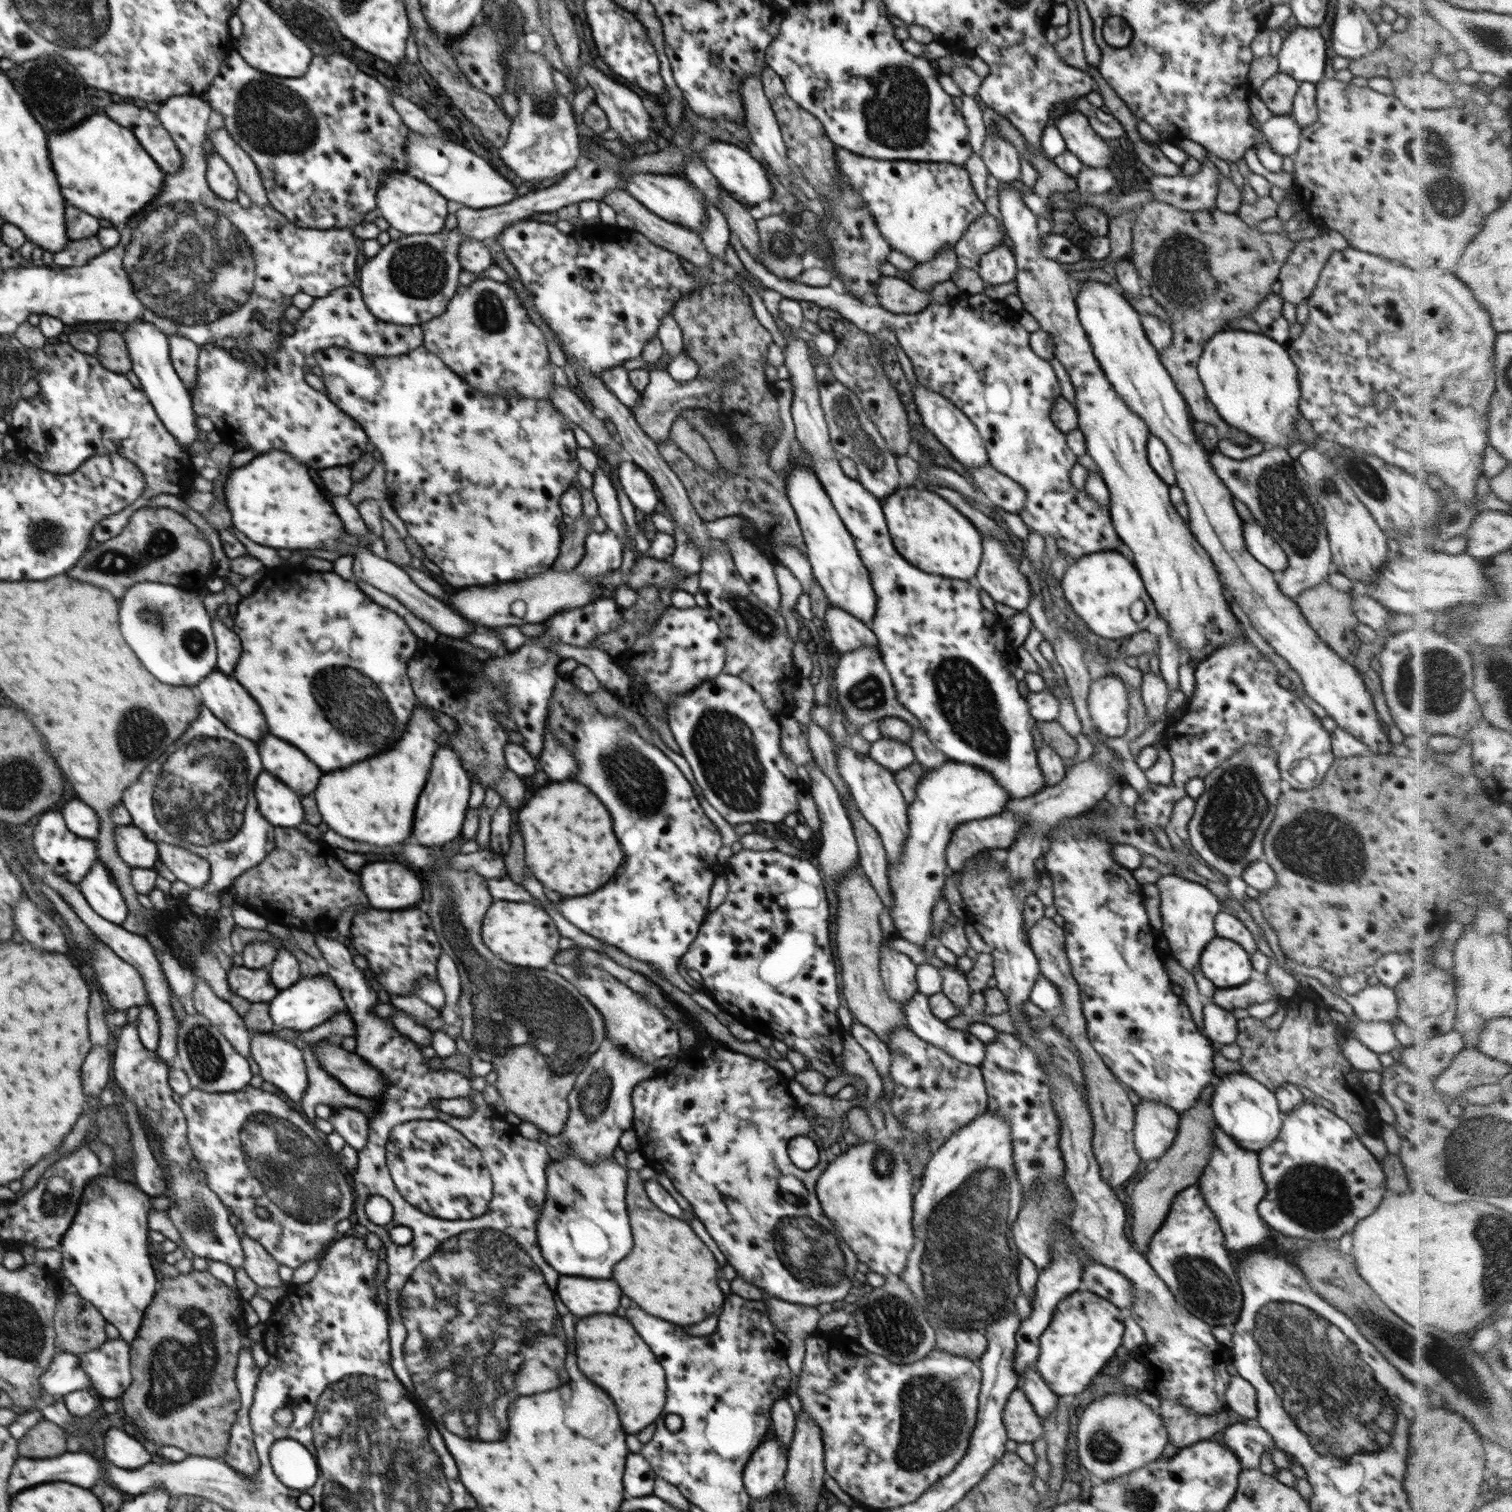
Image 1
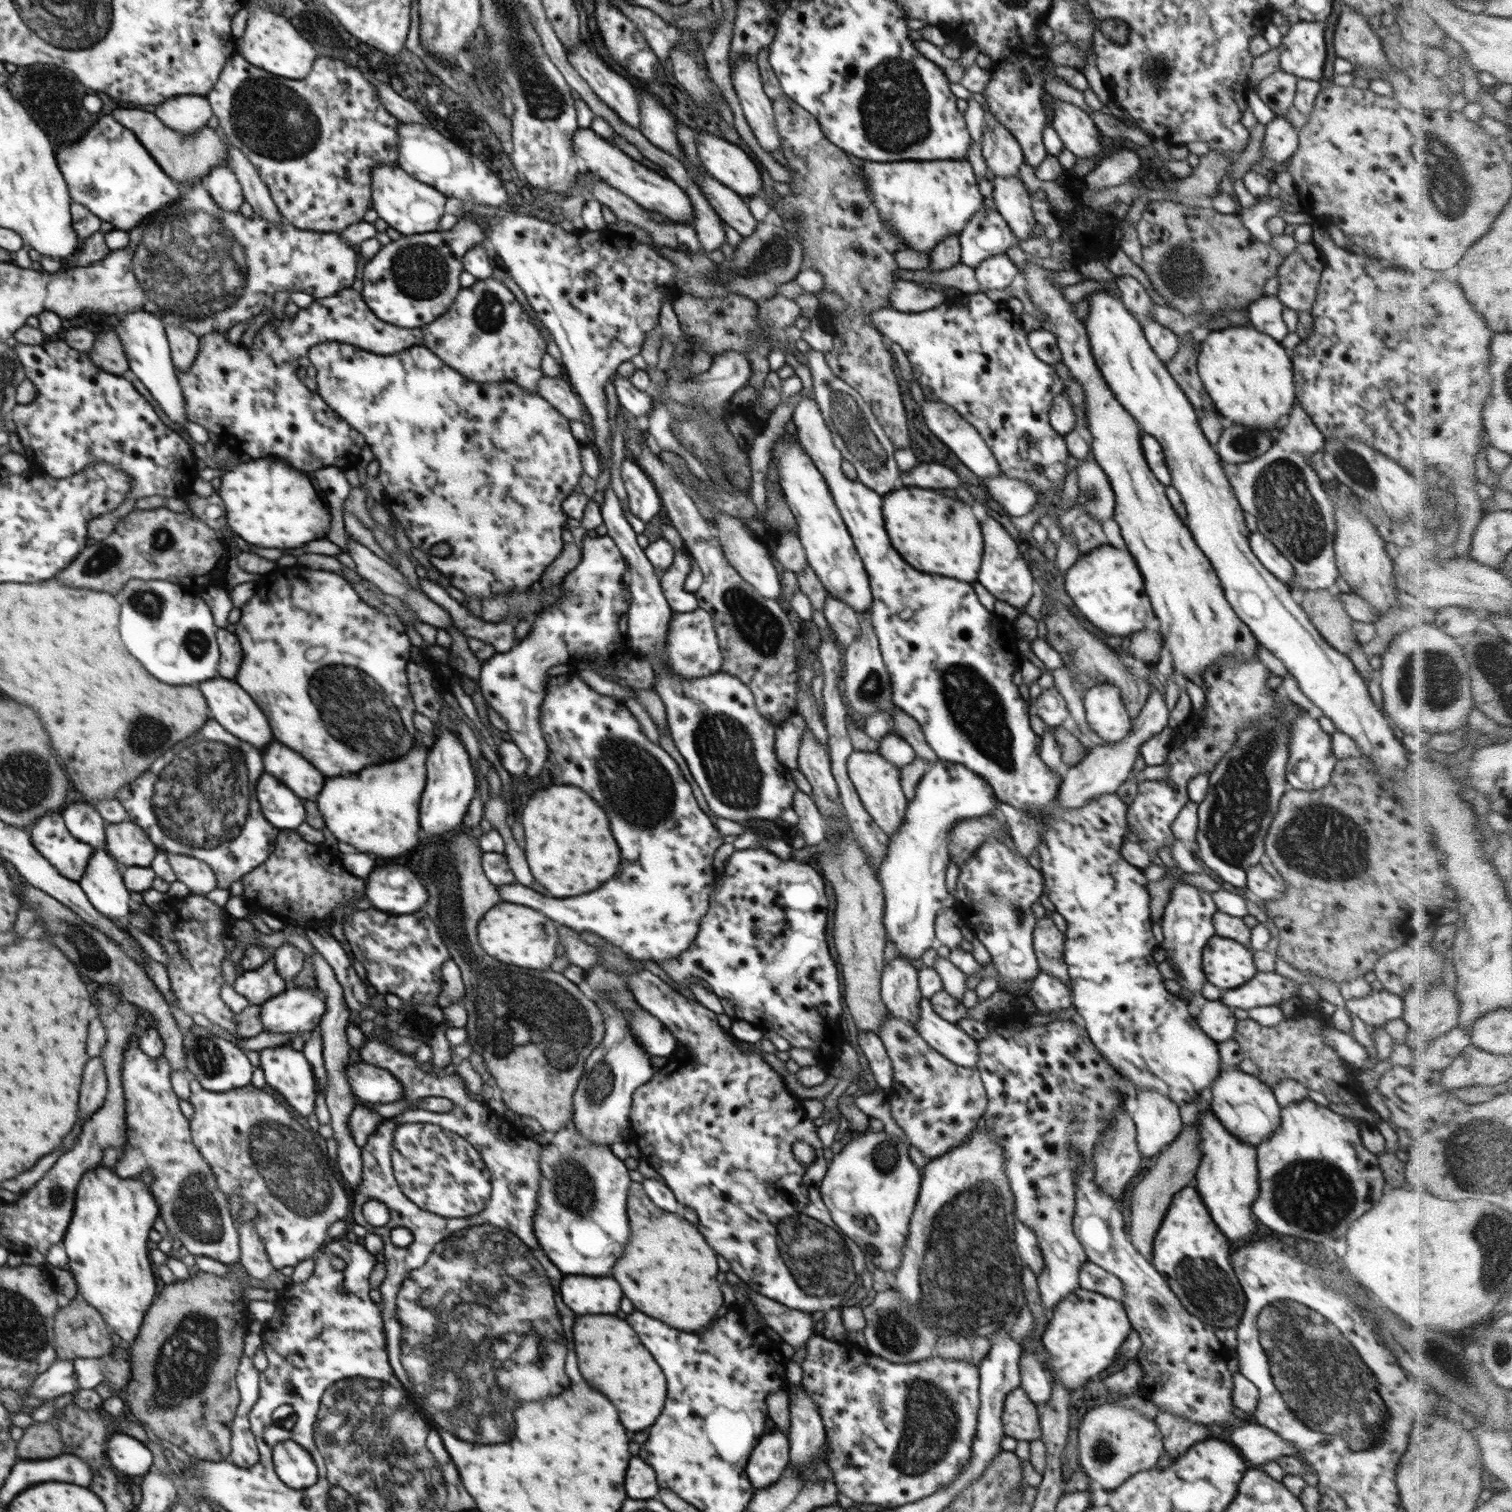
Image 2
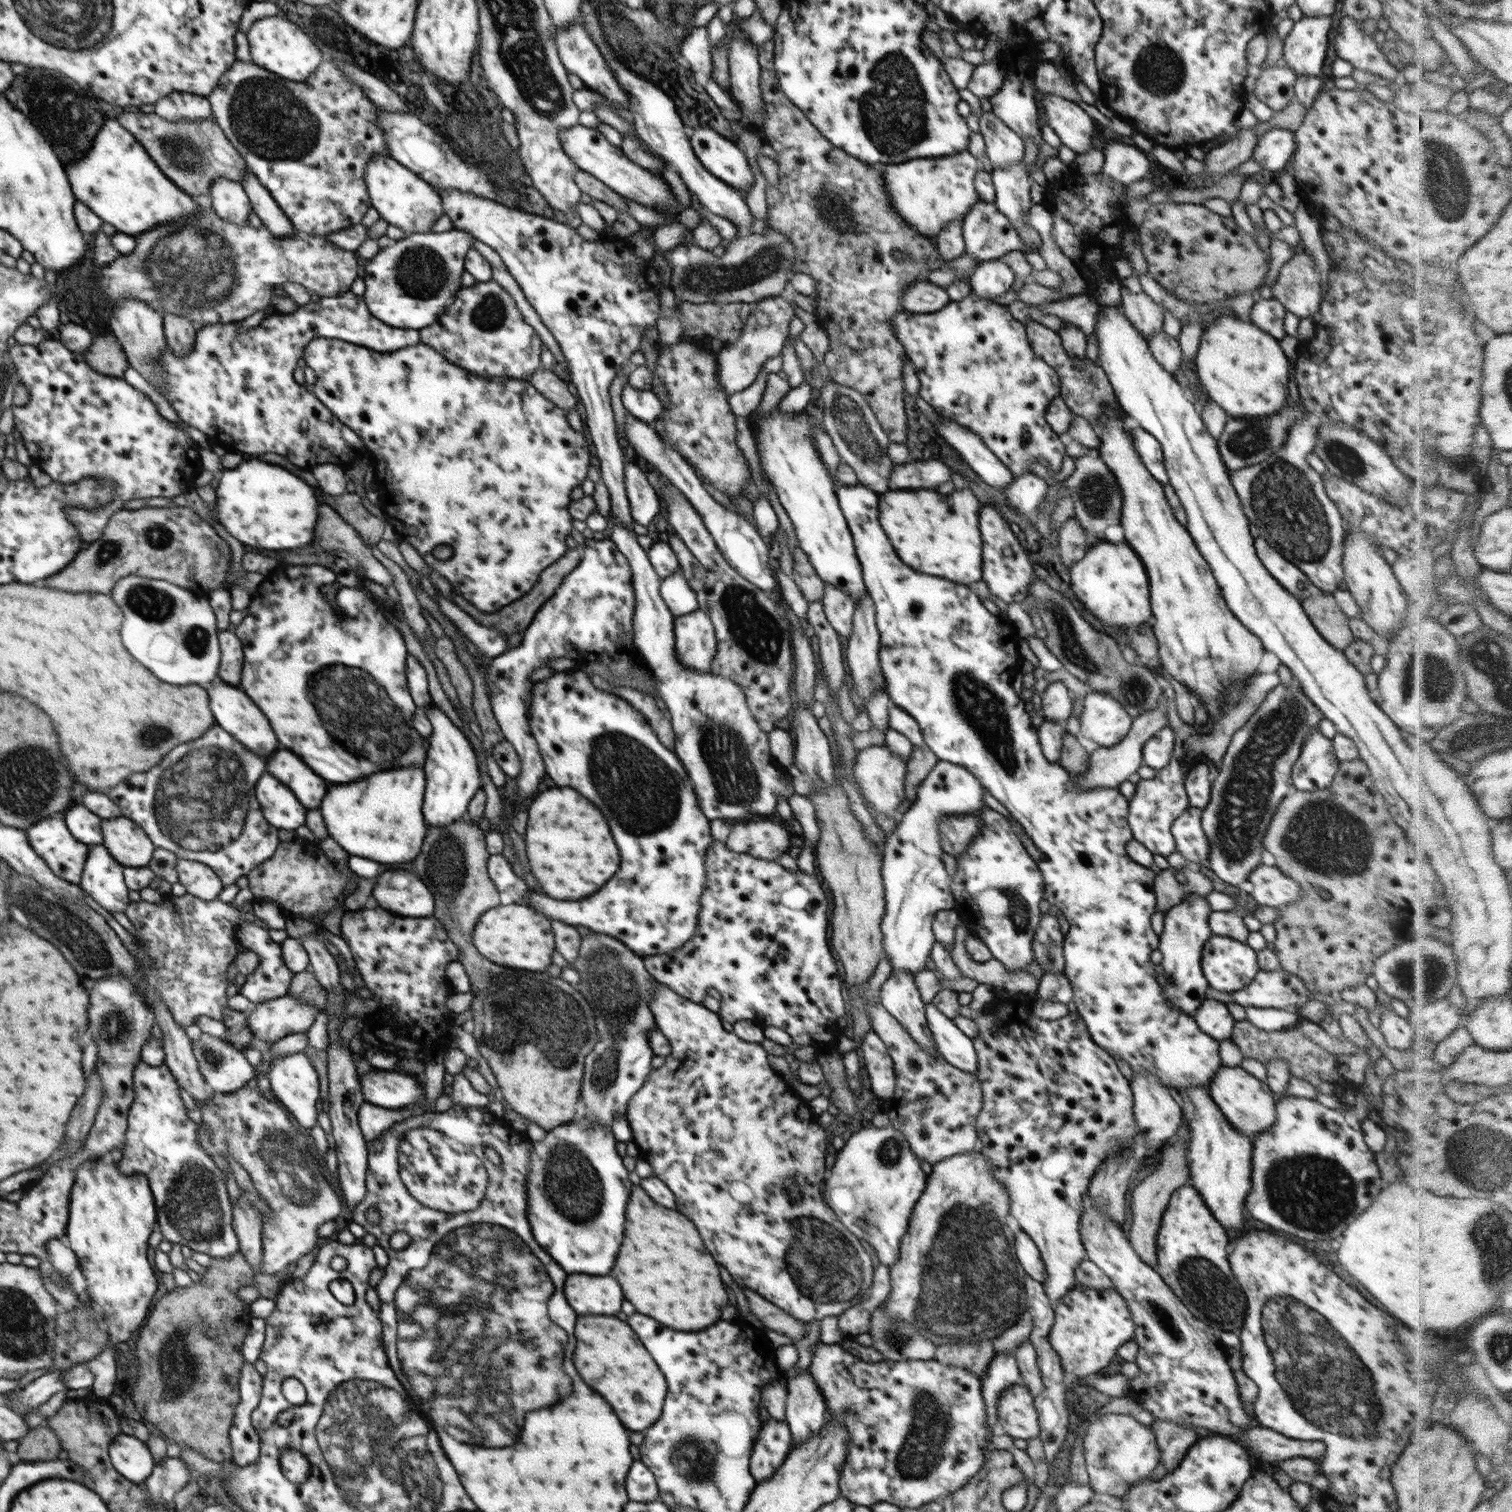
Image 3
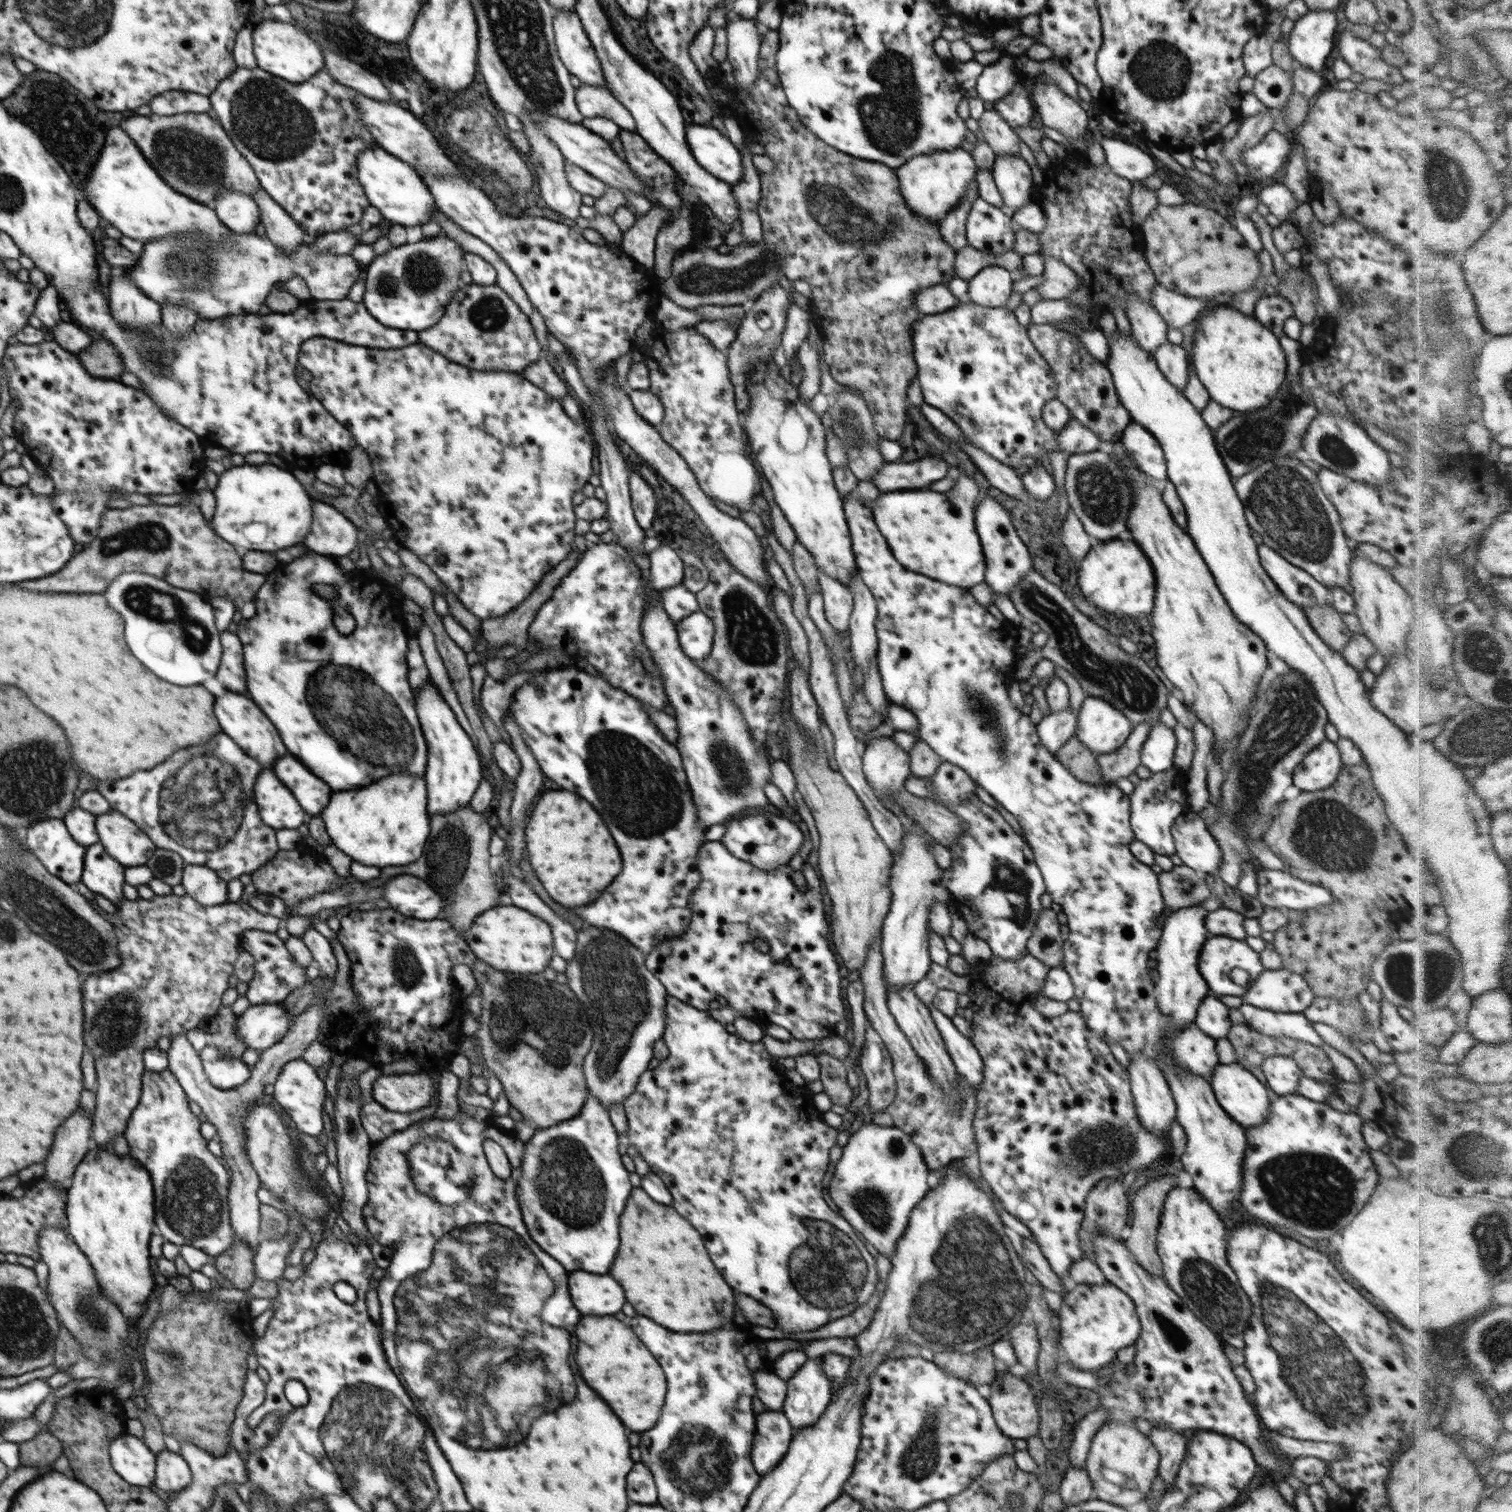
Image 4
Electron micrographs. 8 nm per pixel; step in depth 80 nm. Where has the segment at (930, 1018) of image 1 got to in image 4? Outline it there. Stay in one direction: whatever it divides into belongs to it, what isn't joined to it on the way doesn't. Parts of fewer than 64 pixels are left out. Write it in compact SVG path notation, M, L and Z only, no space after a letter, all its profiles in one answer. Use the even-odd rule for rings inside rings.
M933 1005L929 1007L929 1012L934 1019L936 1028L938 1028L938 1034L942 1036L942 1040L946 1044L954 1066L956 1066L956 1072L979 1090L984 1077L984 1064L980 1053L975 1049L971 1039L962 1035L954 1027L950 1018L946 1017Z

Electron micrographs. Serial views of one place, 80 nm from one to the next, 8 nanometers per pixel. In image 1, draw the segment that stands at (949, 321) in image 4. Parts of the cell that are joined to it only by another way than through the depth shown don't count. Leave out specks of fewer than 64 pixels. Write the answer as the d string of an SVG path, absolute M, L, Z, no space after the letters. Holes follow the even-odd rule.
M746 250L739 258L748 272L758 278L770 292L780 292L783 298L814 302L821 308L831 308L869 334L892 330L900 347L912 362L917 382L941 394L958 407L978 429L989 456L989 464L1024 488L1027 501L1018 516L1029 532L1038 532L1044 539L1054 537L1058 550L1068 554L1072 562L1094 552L1118 550L1121 539L1115 532L1108 508L1095 502L1085 490L1075 489L1070 482L1070 469L1077 463L1077 456L1067 445L1066 433L1054 426L1050 416L1055 399L1061 395L1054 368L1050 361L1040 358L1031 349L1030 333L1020 325L1019 312L1010 309L1004 300L976 293L964 298L962 302L945 305L930 303L916 314L892 314L893 312L888 312L880 305L868 306L859 302L851 294L838 294L829 286L812 287L793 279L778 278Z

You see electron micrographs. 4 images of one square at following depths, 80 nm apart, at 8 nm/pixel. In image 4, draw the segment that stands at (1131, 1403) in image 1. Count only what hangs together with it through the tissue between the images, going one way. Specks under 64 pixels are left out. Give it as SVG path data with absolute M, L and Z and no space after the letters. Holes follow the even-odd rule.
M1106 1421L1095 1433L1085 1462L1098 1499L1117 1506L1134 1505L1151 1493L1152 1481L1159 1474L1160 1455L1148 1435L1140 1433L1134 1421L1129 1424Z

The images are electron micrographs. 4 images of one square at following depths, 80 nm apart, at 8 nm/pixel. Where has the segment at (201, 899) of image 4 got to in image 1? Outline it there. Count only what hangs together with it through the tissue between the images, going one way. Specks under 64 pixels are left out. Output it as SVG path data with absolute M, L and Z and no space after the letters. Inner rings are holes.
M156 842L161 861L188 886L202 888L210 880L209 862L179 846Z

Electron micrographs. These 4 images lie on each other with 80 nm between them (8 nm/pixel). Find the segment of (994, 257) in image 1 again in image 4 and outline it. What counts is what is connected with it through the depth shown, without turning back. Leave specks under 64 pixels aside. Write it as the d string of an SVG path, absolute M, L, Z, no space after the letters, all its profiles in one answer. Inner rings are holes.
M987 265L974 278L968 280L968 298L980 306L1007 306L1015 277L1004 267Z

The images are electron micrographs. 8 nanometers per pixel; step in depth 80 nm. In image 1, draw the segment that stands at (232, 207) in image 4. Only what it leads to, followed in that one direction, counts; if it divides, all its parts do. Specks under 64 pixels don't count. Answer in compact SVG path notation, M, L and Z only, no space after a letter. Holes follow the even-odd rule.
M211 152L208 156L205 178L218 198L237 200L239 185L234 172L217 152Z

